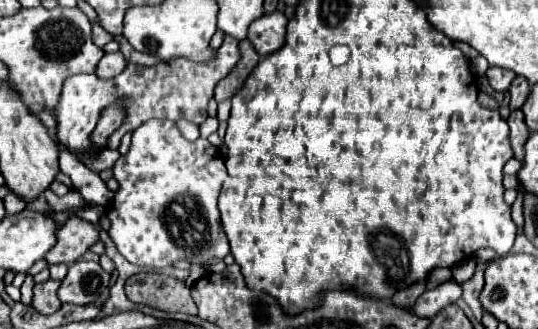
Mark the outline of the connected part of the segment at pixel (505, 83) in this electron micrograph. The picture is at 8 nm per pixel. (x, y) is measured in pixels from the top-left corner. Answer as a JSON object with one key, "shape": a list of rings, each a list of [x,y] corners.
{"shape":[[[489,68],[487,70],[487,80],[489,80],[491,88],[497,92],[505,92],[511,86],[513,78],[515,78],[515,74],[505,68]]]}

